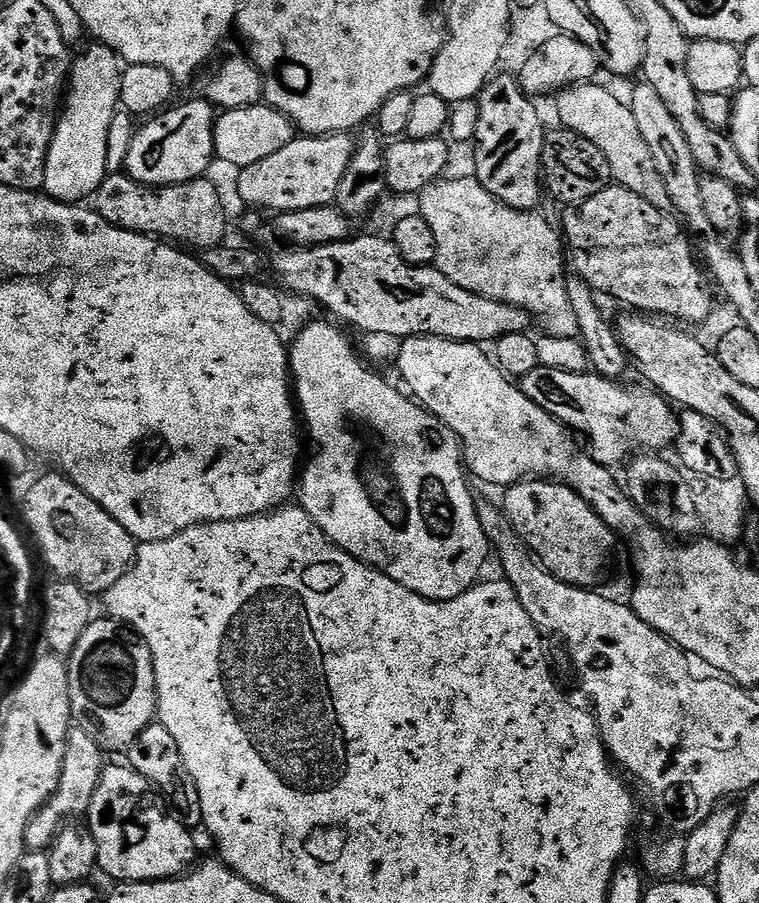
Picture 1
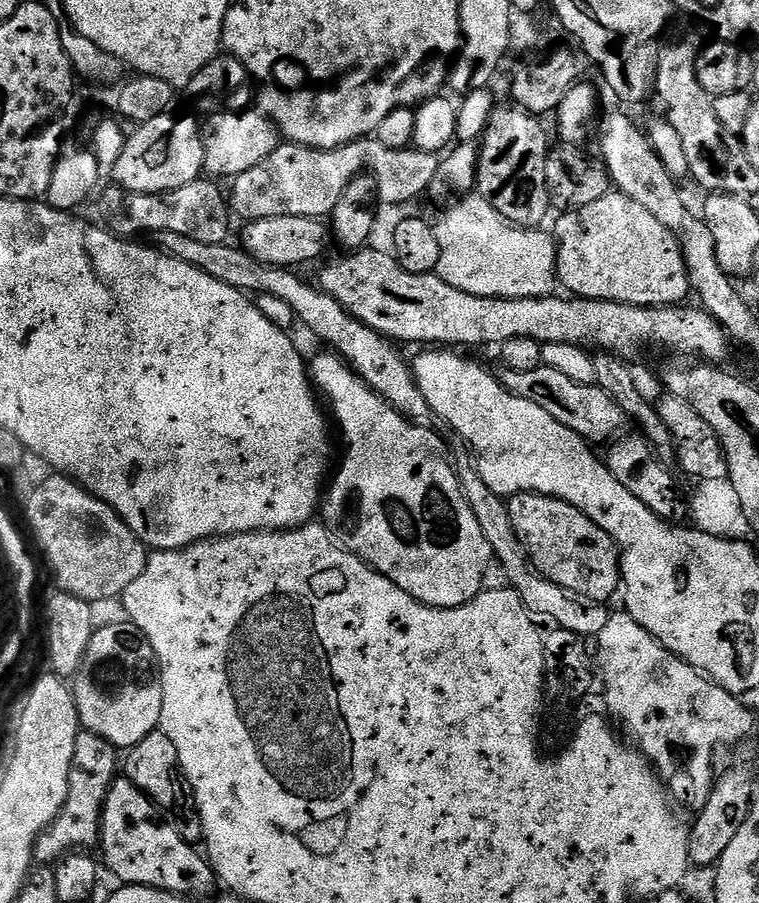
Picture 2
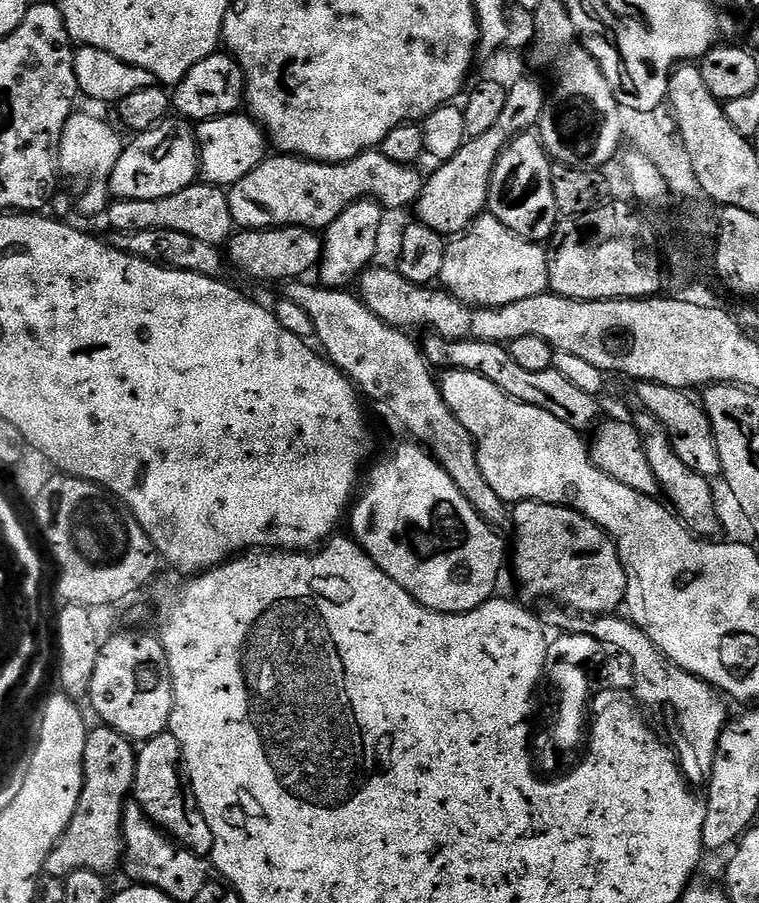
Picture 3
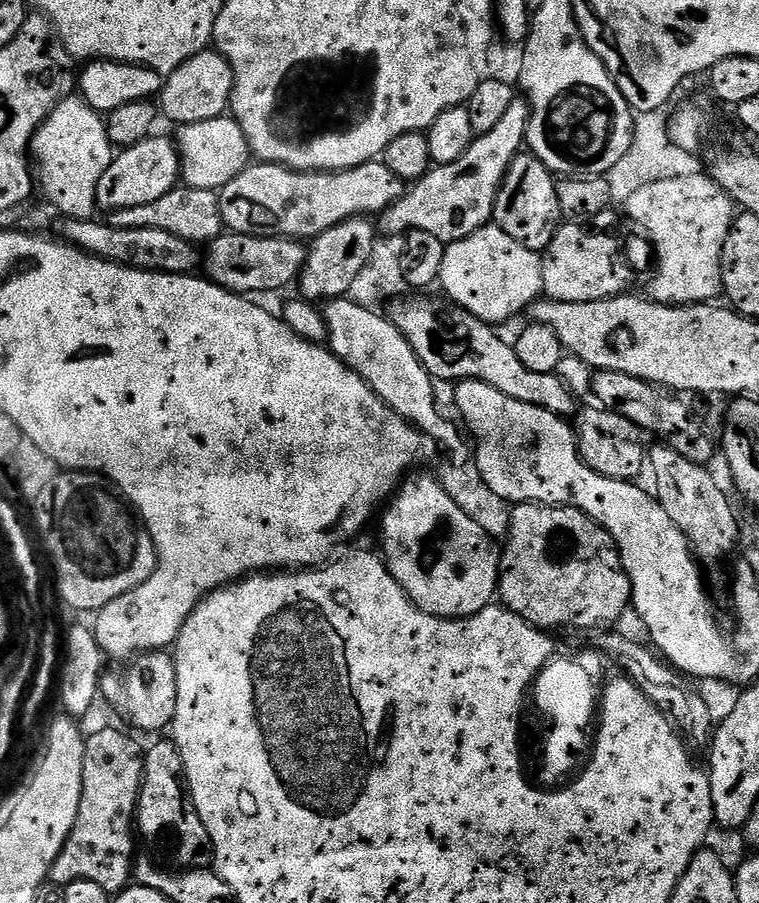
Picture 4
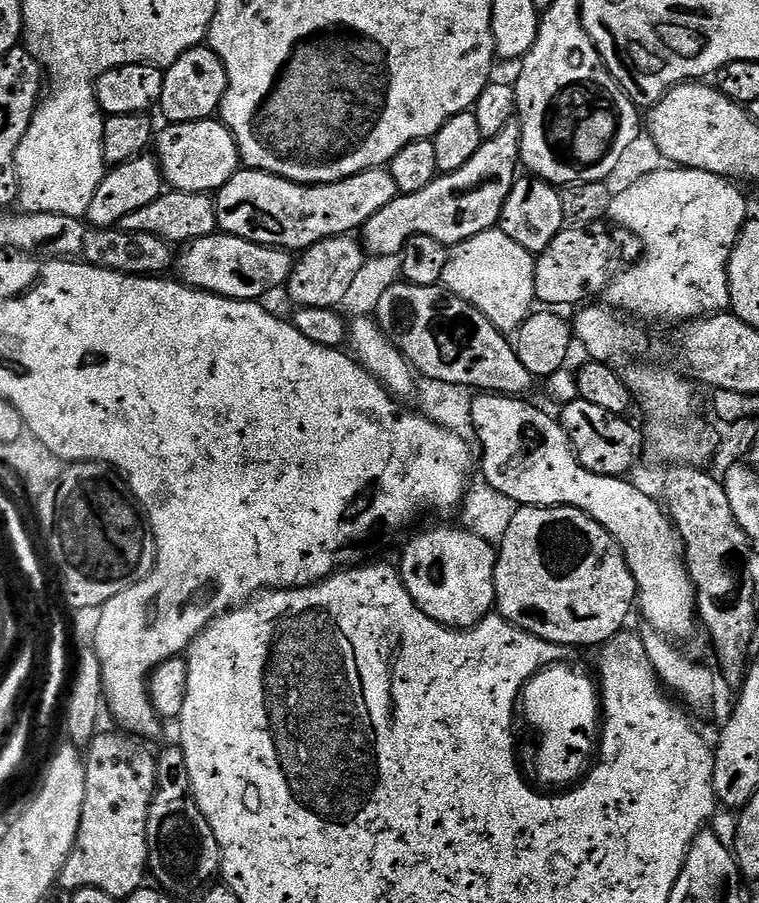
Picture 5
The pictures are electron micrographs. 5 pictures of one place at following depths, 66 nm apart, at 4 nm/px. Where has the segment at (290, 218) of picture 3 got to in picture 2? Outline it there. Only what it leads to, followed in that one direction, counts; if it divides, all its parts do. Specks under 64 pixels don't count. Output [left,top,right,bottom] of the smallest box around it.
[230,138,440,221]

